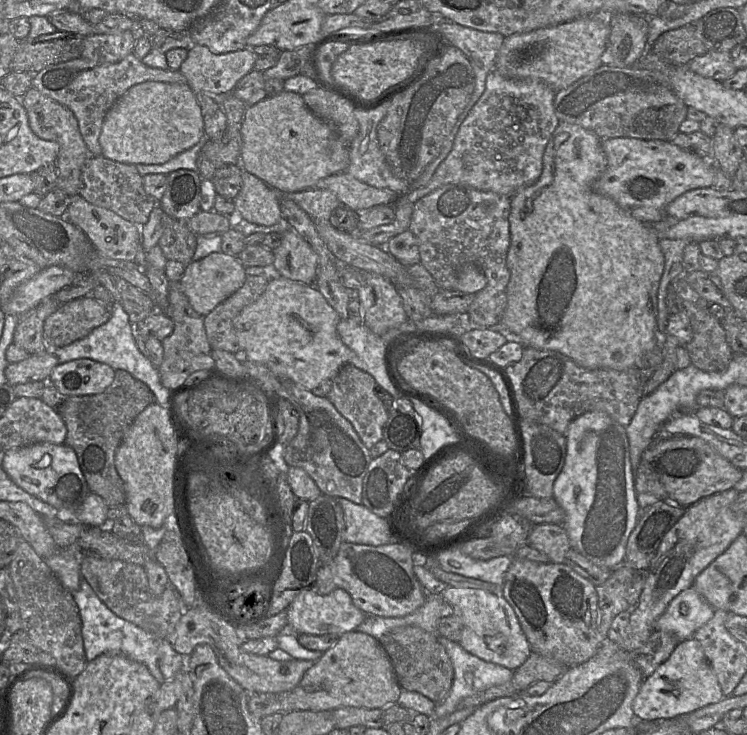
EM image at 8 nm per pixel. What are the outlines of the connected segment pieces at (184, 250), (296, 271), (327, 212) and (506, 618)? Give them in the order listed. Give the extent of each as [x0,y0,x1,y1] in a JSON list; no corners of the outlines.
[[158,218,197,265],[273,228,317,285],[282,189,342,223],[442,586,532,671]]

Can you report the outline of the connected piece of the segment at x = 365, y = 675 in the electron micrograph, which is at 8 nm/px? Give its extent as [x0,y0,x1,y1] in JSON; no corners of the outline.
[248,630,401,718]

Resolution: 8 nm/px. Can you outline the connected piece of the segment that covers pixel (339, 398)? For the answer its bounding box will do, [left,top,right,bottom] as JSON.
[327,364,389,450]

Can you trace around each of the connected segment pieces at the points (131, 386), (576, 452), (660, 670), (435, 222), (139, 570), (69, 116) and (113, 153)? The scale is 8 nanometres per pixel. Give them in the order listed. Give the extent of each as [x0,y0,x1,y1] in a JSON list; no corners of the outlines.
[[60,370,155,506],[553,411,642,570],[633,640,724,719],[409,184,510,331],[81,555,184,639],[21,87,92,197],[99,81,205,164]]

